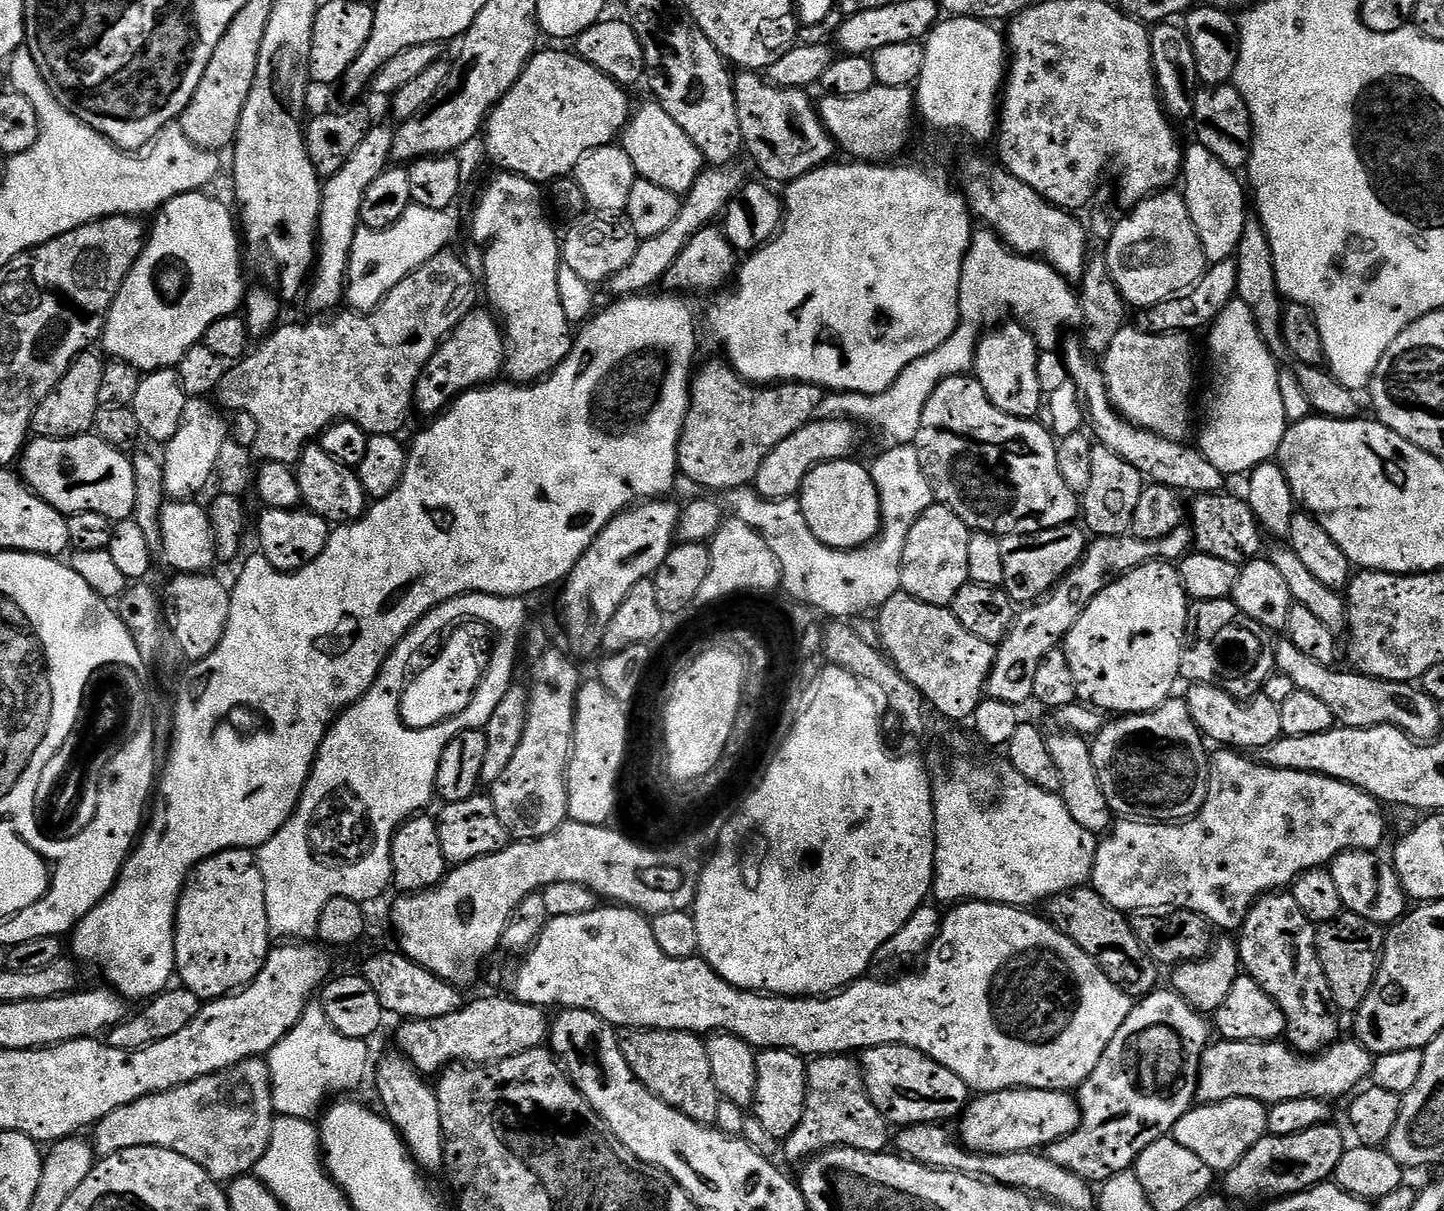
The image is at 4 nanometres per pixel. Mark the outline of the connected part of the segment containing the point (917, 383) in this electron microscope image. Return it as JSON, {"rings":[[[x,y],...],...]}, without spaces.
{"rings":[[[980,226],[973,231],[972,241],[964,256],[964,265],[960,275],[960,319],[956,332],[950,334],[950,338],[946,338],[946,342],[942,342],[942,346],[938,346],[938,350],[930,350],[930,354],[918,358],[918,362],[910,362],[910,366],[906,366],[906,370],[902,370],[902,374],[898,374],[896,381],[885,392],[879,392],[873,396],[857,392],[837,392],[825,395],[816,411],[817,417],[825,422],[845,419],[856,426],[869,424],[874,431],[881,432],[888,439],[889,445],[912,444],[918,434],[918,426],[922,422],[922,410],[926,406],[926,402],[930,402],[930,394],[934,394],[934,390],[942,382],[946,382],[946,378],[962,376],[973,371],[976,363],[978,337],[985,327],[985,325],[983,326],[984,319],[987,316],[1002,315],[1004,308],[1009,308],[1016,315],[1013,317],[1027,328],[1040,352],[1057,351],[1065,339],[1064,331],[1071,324],[1079,325],[1082,320],[1077,293],[1068,279],[1062,274],[1058,274],[1058,270],[1054,270],[1044,260],[1013,254],[1004,247],[1000,237],[992,229]]]}

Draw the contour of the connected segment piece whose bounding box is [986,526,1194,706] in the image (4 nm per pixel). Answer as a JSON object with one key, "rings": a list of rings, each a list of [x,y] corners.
{"rings":[[[1188,526],[1174,530],[1174,534],[1161,540],[1139,540],[1131,534],[1093,539],[1085,547],[1080,563],[1074,565],[1051,592],[1027,605],[1013,620],[1012,628],[996,650],[996,661],[988,675],[987,699],[1017,706],[1029,703],[1032,700],[1034,673],[1038,670],[1038,662],[1042,662],[1042,658],[1063,641],[1086,606],[1090,606],[1090,602],[1105,586],[1151,560],[1179,562],[1189,555],[1193,544],[1192,530]]]}

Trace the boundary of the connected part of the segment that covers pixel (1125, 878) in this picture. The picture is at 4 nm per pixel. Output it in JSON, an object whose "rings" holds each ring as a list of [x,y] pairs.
{"rings":[[[1216,750],[1216,752],[1211,753],[1208,762],[1206,802],[1189,820],[1183,822],[1149,822],[1135,818],[1117,819],[1107,835],[1096,845],[1096,857],[1094,858],[1090,881],[1093,890],[1102,898],[1106,898],[1106,902],[1110,902],[1110,906],[1114,906],[1125,914],[1150,912],[1158,908],[1185,908],[1204,916],[1208,919],[1209,924],[1217,929],[1233,928],[1233,930],[1239,930],[1243,928],[1244,920],[1247,918],[1249,910],[1252,909],[1252,905],[1265,892],[1278,892],[1287,889],[1292,881],[1298,879],[1302,873],[1331,865],[1332,861],[1341,856],[1343,852],[1376,852],[1379,849],[1379,844],[1384,840],[1385,809],[1380,801],[1375,800],[1370,794],[1366,794],[1361,788],[1355,788],[1352,784],[1335,780],[1329,776],[1319,776],[1318,774],[1299,772],[1298,770],[1269,768],[1255,759],[1252,759],[1253,761],[1247,760],[1244,756],[1247,755],[1236,750]]]}

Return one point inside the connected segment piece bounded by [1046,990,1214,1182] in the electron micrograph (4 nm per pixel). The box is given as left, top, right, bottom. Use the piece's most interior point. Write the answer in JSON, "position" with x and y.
{"position":[1147,1079]}

